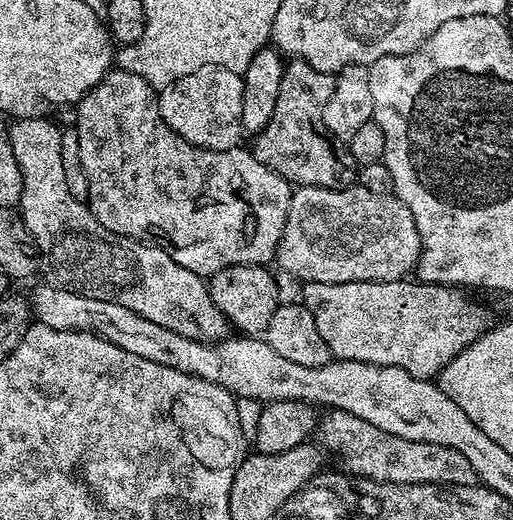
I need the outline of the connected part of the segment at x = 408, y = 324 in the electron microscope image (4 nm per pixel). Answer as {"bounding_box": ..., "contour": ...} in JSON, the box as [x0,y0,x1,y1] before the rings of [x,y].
{"bounding_box":[300,279,490,380],"contour":[[[416,279],[368,281],[367,283],[315,283],[300,286],[300,304],[311,311],[315,327],[327,343],[330,358],[338,361],[357,360],[363,364],[390,365],[402,368],[419,380],[436,378],[441,370],[462,353],[475,339],[490,328],[489,313],[481,305],[468,301],[460,288],[449,283],[422,283]]]}

